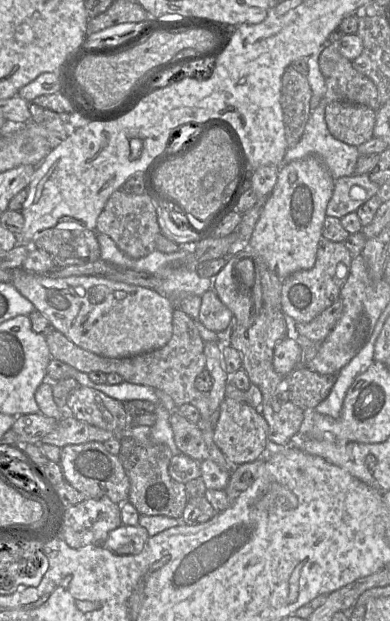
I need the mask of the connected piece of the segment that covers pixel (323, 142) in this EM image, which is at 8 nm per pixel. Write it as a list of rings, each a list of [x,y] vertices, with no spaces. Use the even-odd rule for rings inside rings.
[[[323,99],[311,111],[302,138],[295,147],[287,150],[284,164],[307,156],[318,156],[334,179],[353,176],[359,158],[358,148],[336,139],[330,133],[325,120],[326,105]]]

